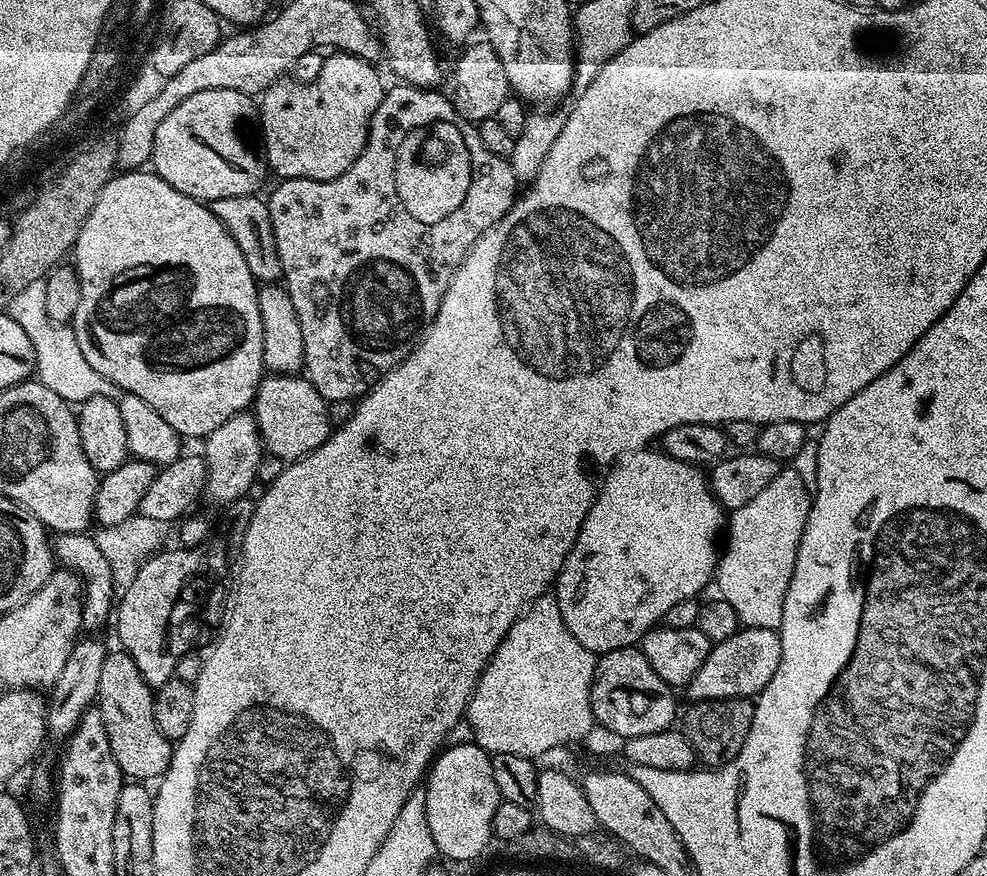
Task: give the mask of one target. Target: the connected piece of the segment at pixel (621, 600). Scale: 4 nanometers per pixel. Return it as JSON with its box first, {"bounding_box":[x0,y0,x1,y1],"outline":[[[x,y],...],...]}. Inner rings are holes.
{"bounding_box":[554,450,726,654],"outline":[[[662,450],[652,451],[627,452],[625,456],[621,456],[607,469],[607,472],[609,471],[608,477],[605,478],[604,485],[602,483],[599,485],[596,499],[588,507],[586,518],[578,530],[578,538],[574,542],[570,554],[566,554],[564,565],[560,567],[560,573],[556,575],[554,581],[554,595],[558,606],[562,610],[562,618],[570,630],[570,634],[574,634],[574,638],[578,638],[578,642],[582,646],[586,646],[586,650],[597,654],[639,645],[646,633],[663,621],[666,610],[670,610],[670,606],[674,606],[674,602],[699,597],[701,595],[699,592],[707,584],[711,585],[713,583],[716,574],[718,541],[722,536],[722,525],[726,520],[726,512],[725,509],[721,508],[720,503],[716,501],[716,496],[712,493],[709,477],[705,473],[703,476],[700,473],[703,471],[695,464],[687,464],[678,458],[670,458]]]}

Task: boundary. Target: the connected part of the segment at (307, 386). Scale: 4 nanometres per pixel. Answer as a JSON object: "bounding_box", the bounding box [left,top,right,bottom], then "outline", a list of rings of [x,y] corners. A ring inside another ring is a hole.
{"bounding_box":[254,374,334,462],"outline":[[[300,374],[265,375],[256,391],[254,415],[263,447],[286,462],[300,460],[318,450],[318,446],[322,446],[334,431],[334,426],[328,421],[328,404],[324,397],[318,394],[311,380]]]}

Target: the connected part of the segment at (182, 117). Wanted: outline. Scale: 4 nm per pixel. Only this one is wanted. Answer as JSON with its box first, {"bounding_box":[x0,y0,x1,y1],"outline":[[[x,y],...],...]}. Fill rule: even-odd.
{"bounding_box":[150,90,266,202],"outline":[[[202,90],[202,94],[186,98],[186,102],[174,106],[174,110],[162,118],[162,126],[158,126],[154,134],[150,168],[167,184],[174,186],[174,190],[201,202],[259,193],[266,173],[266,161],[258,135],[257,101],[238,90]]]}

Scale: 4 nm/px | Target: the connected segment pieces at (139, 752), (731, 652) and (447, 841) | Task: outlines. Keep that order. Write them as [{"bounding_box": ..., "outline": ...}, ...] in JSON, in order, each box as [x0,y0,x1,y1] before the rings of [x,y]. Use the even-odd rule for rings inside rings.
[{"bounding_box":[96,651,173,782],"outline":[[[109,651],[106,662],[102,662],[102,679],[98,682],[96,699],[102,714],[102,722],[106,726],[106,738],[110,738],[110,750],[125,777],[136,782],[155,781],[164,775],[164,771],[172,761],[173,741],[167,740],[162,734],[162,730],[158,730],[158,722],[154,722],[153,691],[154,689],[146,682],[146,678],[142,678],[142,670],[138,670],[138,666],[134,666],[134,658],[130,658],[128,652]]]},{"bounding_box":[686,627,782,700],"outline":[[[741,627],[730,638],[712,645],[706,662],[702,662],[698,674],[690,678],[686,685],[688,700],[725,700],[726,698],[755,698],[774,678],[774,670],[778,670],[778,662],[782,662],[782,642],[780,634],[774,628]]]},{"bounding_box":[426,743,501,860],"outline":[[[467,743],[445,747],[426,773],[426,822],[430,822],[437,853],[448,860],[472,860],[483,854],[488,840],[493,839],[494,810],[501,802],[491,772],[492,756],[479,744]]]}]

